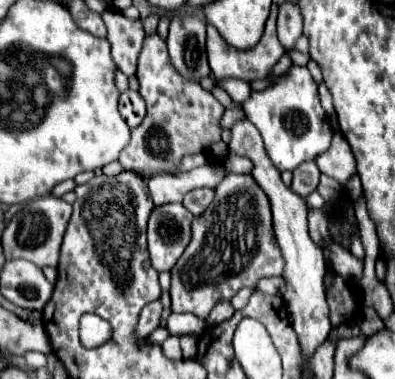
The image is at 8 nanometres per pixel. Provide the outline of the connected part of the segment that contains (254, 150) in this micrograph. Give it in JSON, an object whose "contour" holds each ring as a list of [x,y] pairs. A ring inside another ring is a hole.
{"contour":[[[238,121],[232,125],[230,129],[232,139],[228,143],[228,147],[242,155],[248,157],[254,163],[252,169],[252,177],[256,179],[256,183],[260,183],[260,187],[266,191],[270,203],[272,203],[272,215],[274,215],[274,233],[276,239],[280,243],[282,255],[286,259],[286,269],[284,269],[284,279],[288,283],[286,293],[284,293],[284,305],[288,309],[290,315],[290,323],[298,335],[300,347],[302,347],[302,363],[304,359],[308,359],[308,355],[312,355],[312,351],[316,351],[316,347],[320,343],[324,343],[324,339],[330,335],[332,331],[332,323],[328,319],[328,303],[326,303],[326,293],[324,293],[324,273],[326,273],[326,263],[322,257],[322,251],[312,243],[310,235],[308,235],[308,215],[306,215],[306,201],[296,195],[290,187],[286,187],[280,179],[280,171],[276,171],[274,163],[270,161],[270,157],[266,155],[264,143],[260,139],[260,133],[256,131],[256,127],[252,127],[252,123],[248,121]]]}

